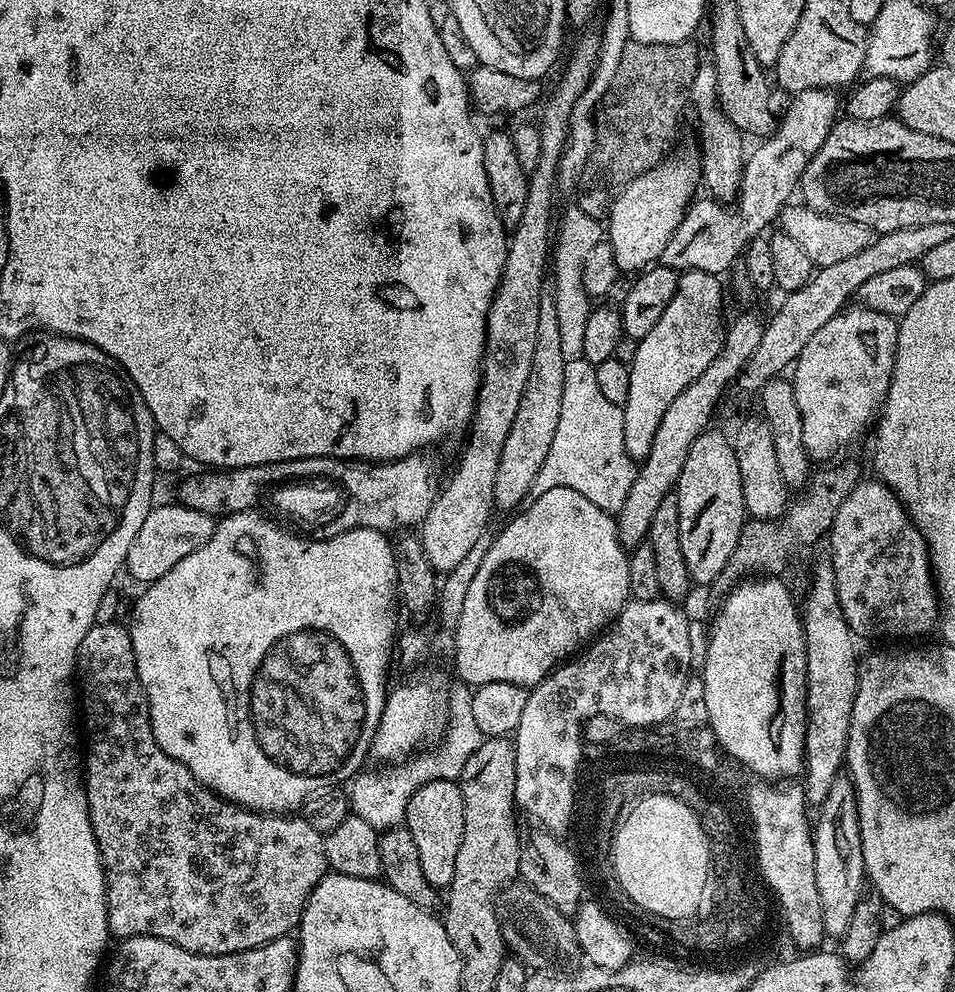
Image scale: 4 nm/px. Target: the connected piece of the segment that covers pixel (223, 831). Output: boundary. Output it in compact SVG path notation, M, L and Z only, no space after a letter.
M97 622L90 630L86 630L86 638L82 638L82 646L76 655L76 672L78 673L78 692L82 700L82 724L92 731L92 741L86 744L86 767L83 769L84 789L88 799L88 813L94 830L94 838L98 842L100 861L104 863L104 884L108 888L108 930L113 937L153 936L166 942L174 942L182 946L182 950L190 950L203 956L221 956L234 954L242 950L250 950L262 946L279 936L289 935L299 925L300 915L318 882L328 875L330 869L326 862L326 846L324 836L310 822L306 822L300 814L261 814L251 808L242 808L231 800L211 792L204 784L190 774L182 762L170 758L158 746L154 738L154 730L150 722L148 699L144 693L142 682L138 678L138 666L134 658L134 646L127 627L120 624L103 624Z

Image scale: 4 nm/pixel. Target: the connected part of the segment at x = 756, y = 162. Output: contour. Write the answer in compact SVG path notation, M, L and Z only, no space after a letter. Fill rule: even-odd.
M819 88L818 90L806 90L795 93L791 97L792 105L783 109L779 117L778 125L771 136L761 139L756 149L747 153L744 162L744 173L740 183L740 194L733 205L725 205L710 198L705 200L697 199L689 205L685 213L683 222L679 224L678 230L671 236L670 242L666 244L666 250L661 256L661 263L673 271L702 270L704 273L714 273L723 275L736 260L743 255L751 240L757 239L771 223L772 225L779 219L780 212L791 201L792 194L799 189L799 182L806 166L818 154L822 142L830 134L830 130L838 122L836 116L836 96L837 93L831 88Z

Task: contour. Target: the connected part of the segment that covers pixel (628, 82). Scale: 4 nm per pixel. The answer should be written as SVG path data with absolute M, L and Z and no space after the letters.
M632 40L627 46L626 50L622 50L622 62L618 62L618 74L614 74L612 84L608 88L608 93L604 96L604 101L601 102L600 107L595 115L596 117L596 148L590 154L590 158L584 167L582 178L578 181L578 196L581 200L578 201L578 207L590 216L599 221L603 221L607 217L614 197L619 193L621 188L627 186L634 178L638 178L643 172L649 172L655 168L661 160L669 155L668 152L672 148L672 143L676 140L676 135L680 132L680 119L684 116L684 104L689 103L690 93L692 90L692 83L696 77L696 71L702 67L702 60L700 60L700 52L695 48L695 43L685 42L683 44L647 44L646 42L638 42Z

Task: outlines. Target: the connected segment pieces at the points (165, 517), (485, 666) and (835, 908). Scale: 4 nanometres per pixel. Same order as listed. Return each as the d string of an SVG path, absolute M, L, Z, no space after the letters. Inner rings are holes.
M173 502L173 504L157 503L146 514L146 522L138 529L134 542L130 542L130 554L126 554L124 568L140 586L152 584L162 574L174 570L186 554L194 554L206 542L210 542L210 534L214 534L216 520L207 516L202 510L190 510L186 505Z
M562 488L549 490L541 497L533 499L527 507L517 511L513 516L516 517L500 533L492 536L490 550L486 550L486 558L482 558L482 566L478 566L478 574L474 574L474 582L470 582L466 602L462 602L462 618L458 618L456 627L454 657L456 656L456 672L460 675L457 677L469 686L479 686L486 682L510 682L529 690L535 688L552 673L554 668L564 664L577 651L575 648L579 644L587 645L597 633L607 629L630 600L629 553L620 540L616 520L611 513L599 509L594 502L590 502L589 498L584 498L578 491Z
M851 776L836 777L830 794L819 805L820 817L815 817L812 841L814 842L814 880L818 882L818 898L822 902L822 926L825 937L841 938L853 917L854 908L866 892L862 834L858 822L856 788Z

